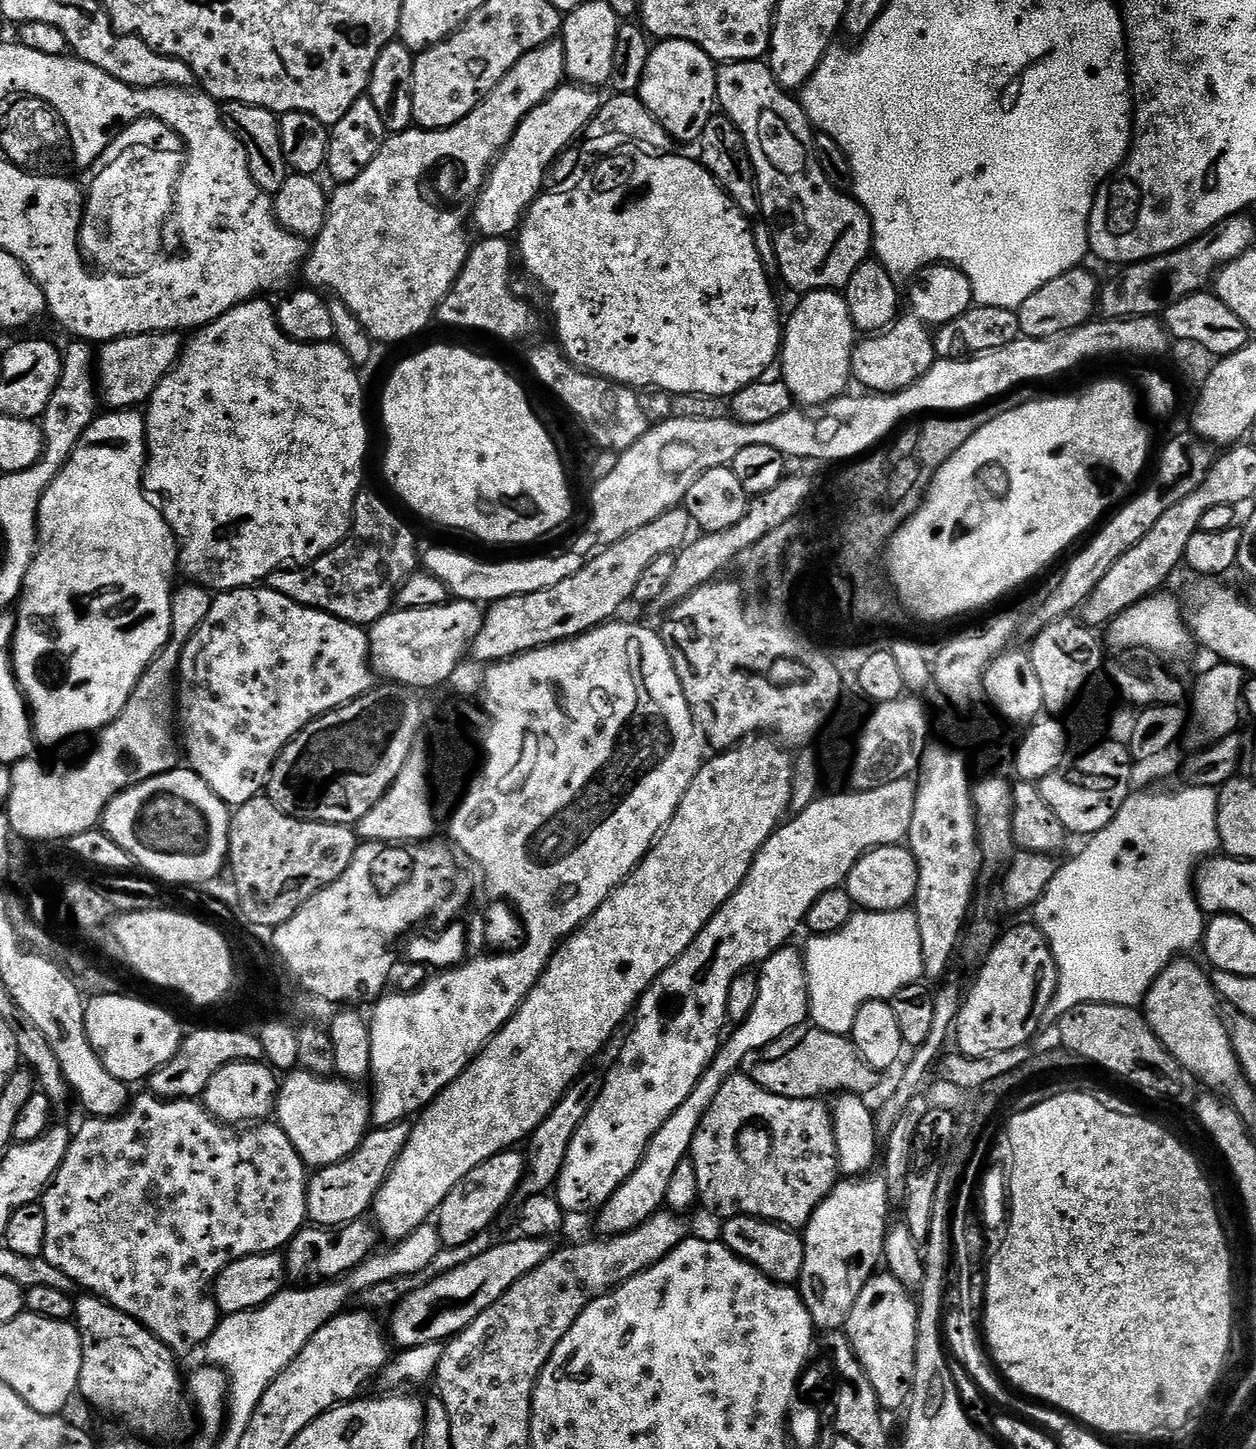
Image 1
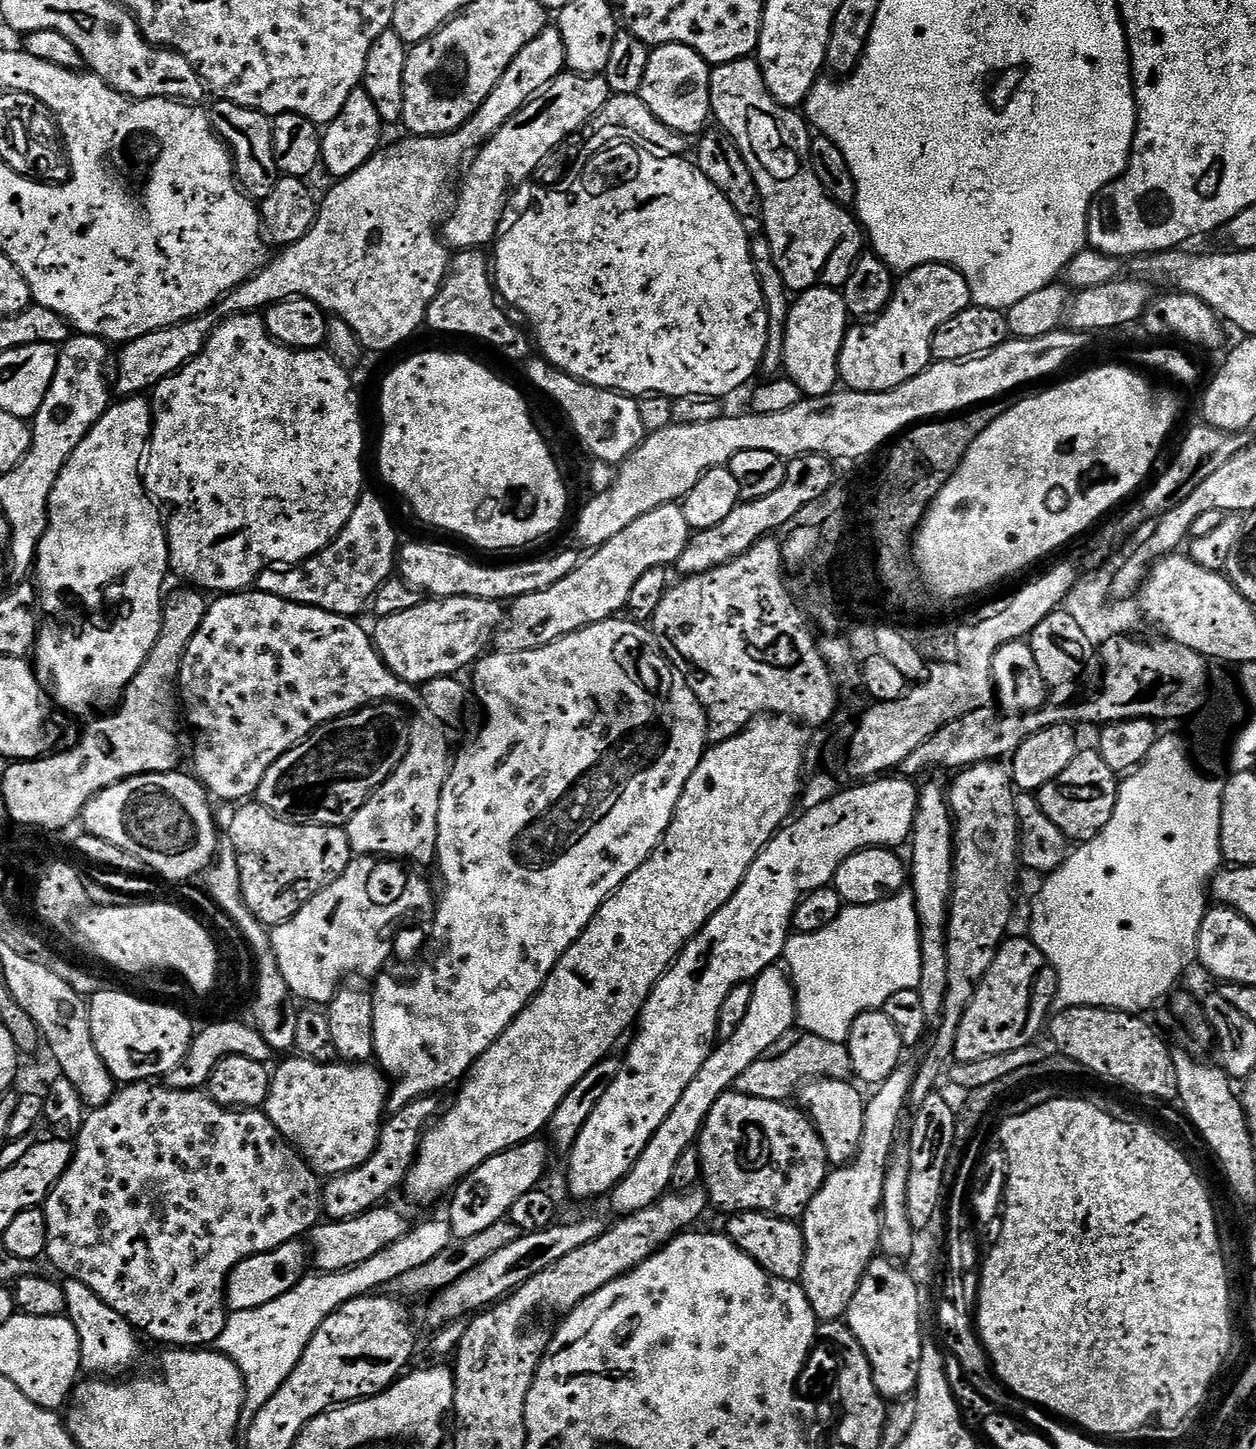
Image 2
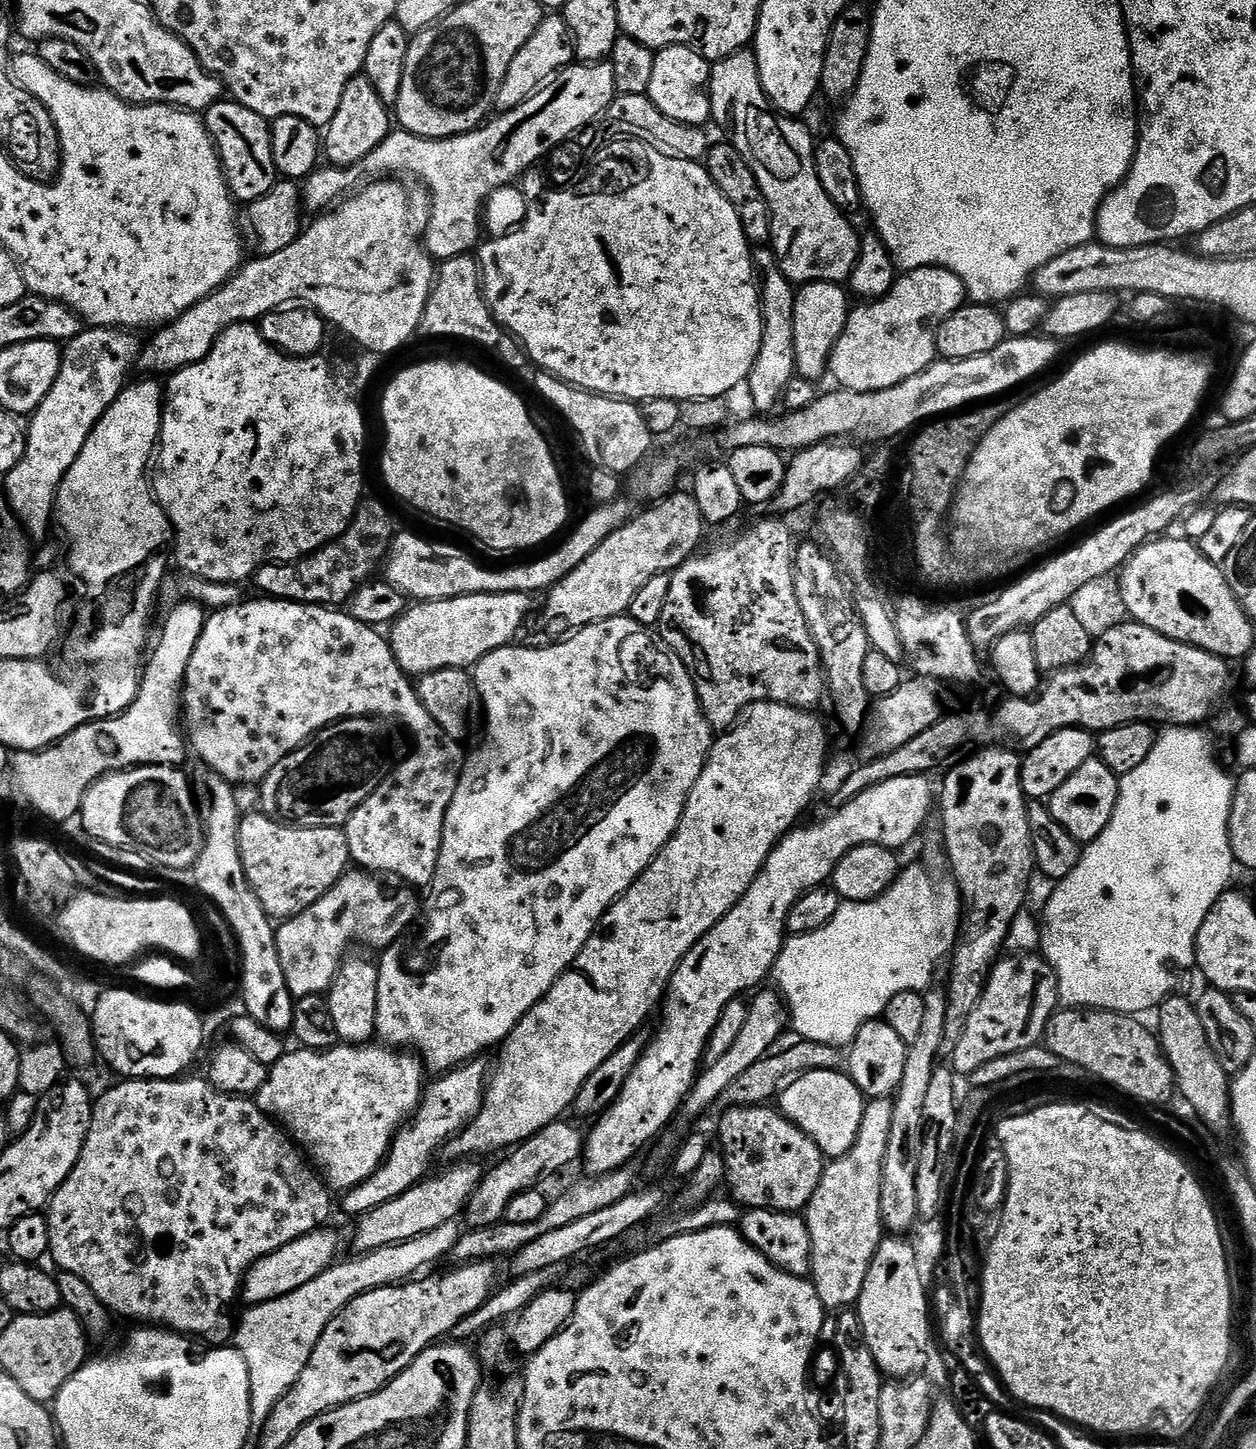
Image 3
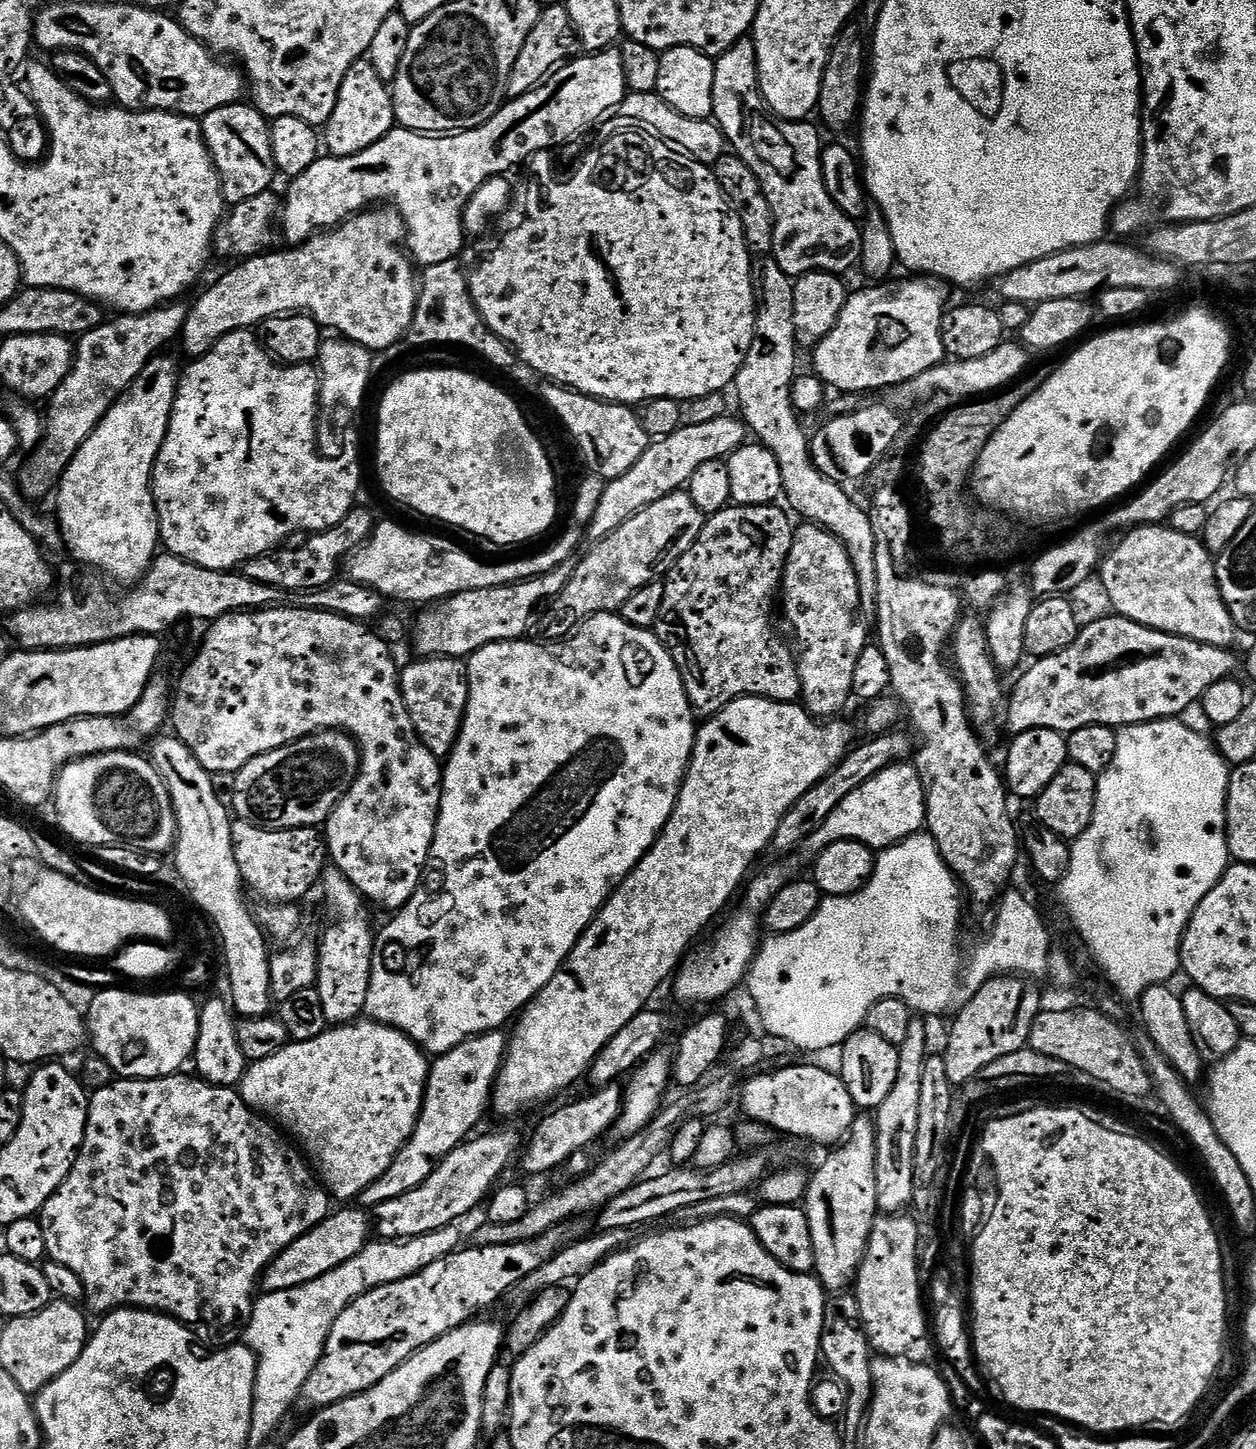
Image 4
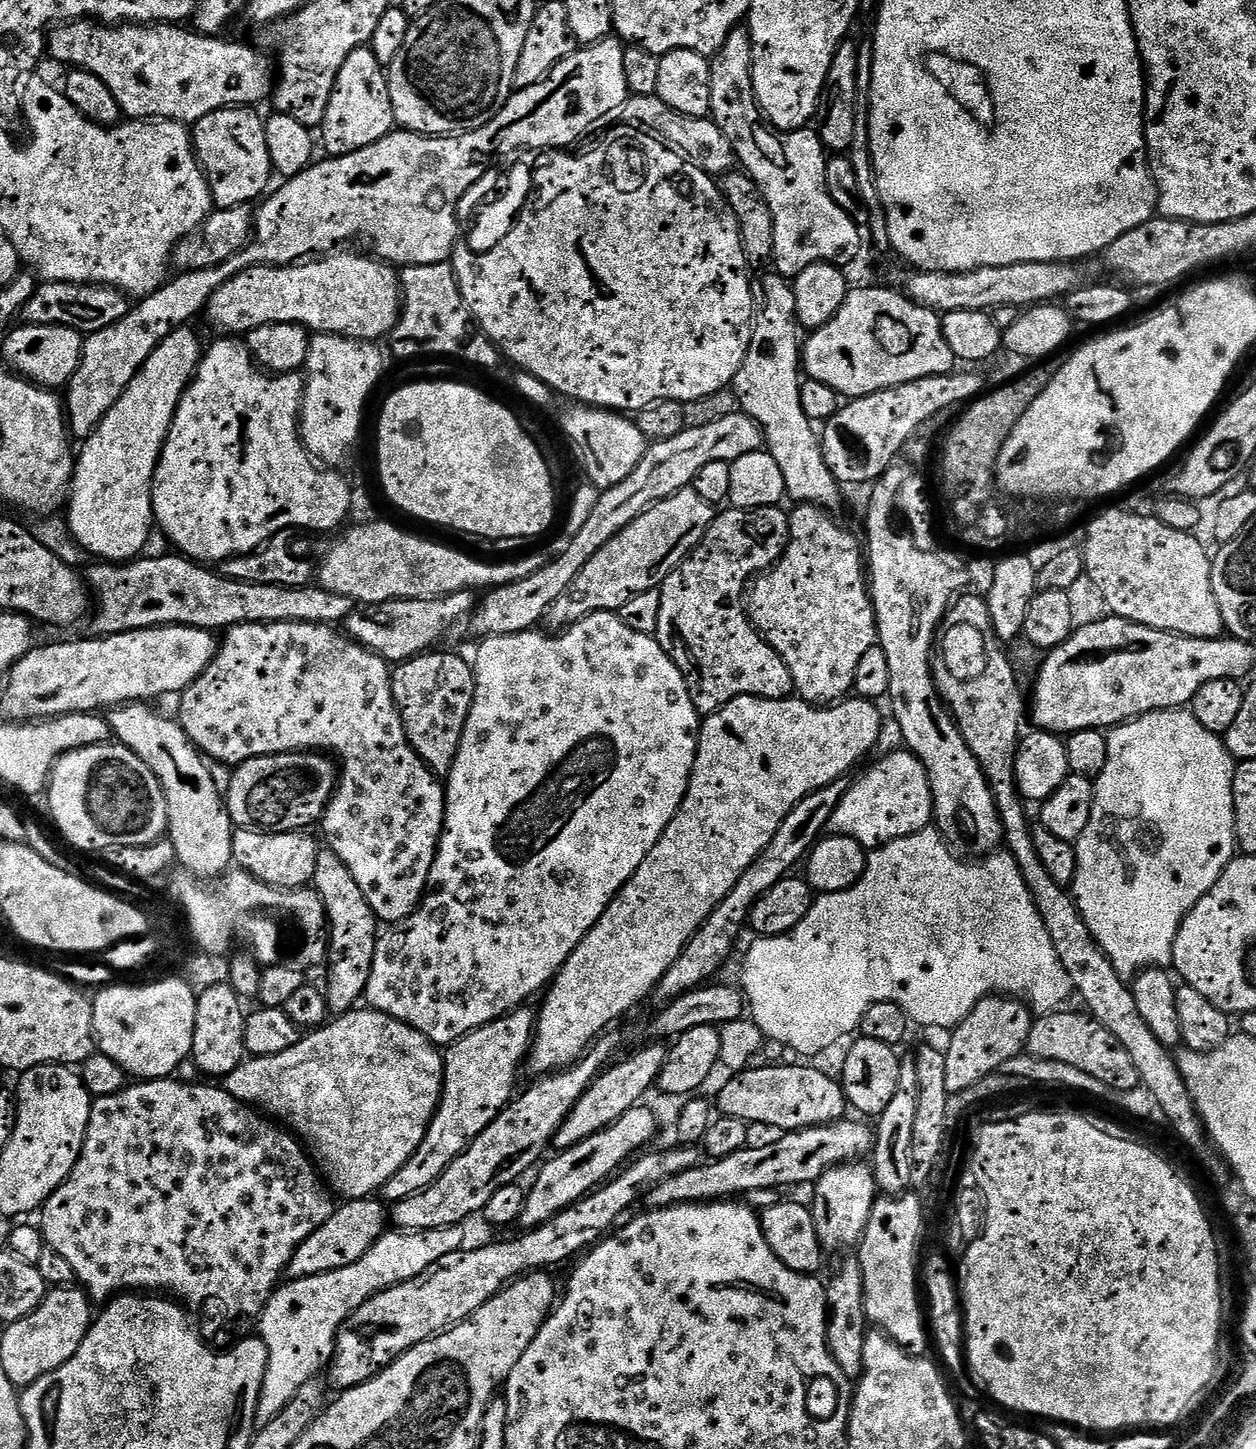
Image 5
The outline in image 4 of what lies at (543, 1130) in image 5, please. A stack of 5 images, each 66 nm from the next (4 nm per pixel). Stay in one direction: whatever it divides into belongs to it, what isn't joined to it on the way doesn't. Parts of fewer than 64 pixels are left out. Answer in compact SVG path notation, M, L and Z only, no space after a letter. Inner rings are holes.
M512 1128L479 1136L458 1145L422 1186L414 1186L414 1190L379 1204L374 1210L375 1235L382 1240L418 1238L418 1234L430 1234L430 1230L442 1230L442 1226L463 1221L463 1216L470 1215L480 1203L481 1207L497 1187L496 1179L511 1166L515 1156L517 1159L522 1140L520 1144L520 1136Z

